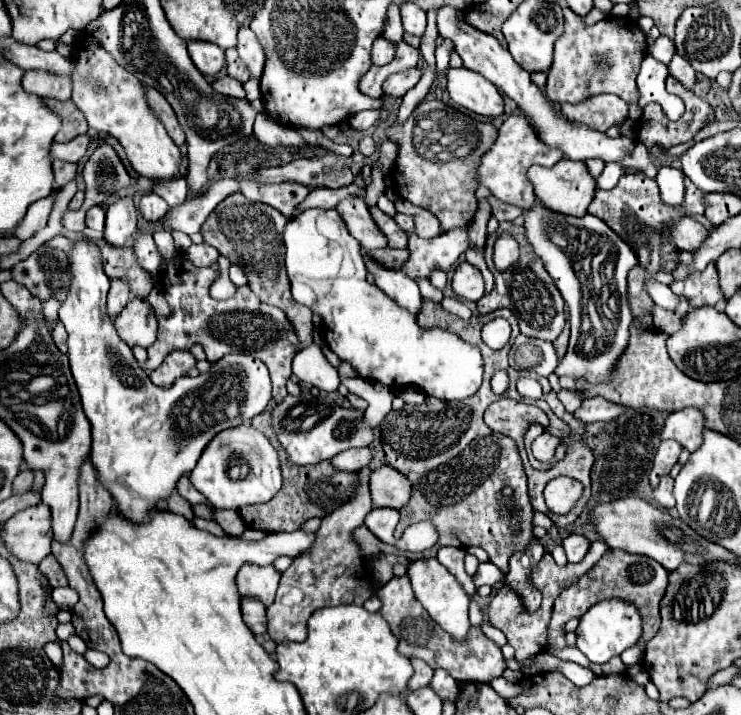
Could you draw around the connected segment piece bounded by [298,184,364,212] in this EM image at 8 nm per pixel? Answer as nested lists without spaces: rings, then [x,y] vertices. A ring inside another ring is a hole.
[[[350,184],[350,186],[344,186],[344,188],[338,188],[338,190],[332,190],[332,188],[312,188],[310,194],[306,196],[304,204],[298,204],[298,210],[304,212],[304,210],[310,210],[310,208],[334,208],[340,200],[348,198],[348,196],[362,196],[364,190],[358,188],[356,184]]]

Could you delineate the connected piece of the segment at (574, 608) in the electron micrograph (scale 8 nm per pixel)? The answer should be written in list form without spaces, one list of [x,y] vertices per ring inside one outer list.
[[[608,550],[592,570],[588,570],[584,576],[580,576],[570,588],[562,590],[560,596],[554,600],[550,628],[548,628],[548,648],[550,650],[566,648],[568,646],[566,632],[564,632],[566,622],[572,618],[580,618],[590,606],[594,606],[596,602],[606,600],[606,598],[622,598],[626,602],[636,604],[638,610],[642,612],[642,620],[644,620],[642,640],[650,640],[660,628],[658,604],[666,592],[666,586],[668,586],[668,572],[656,560],[652,560],[648,556],[634,556],[624,550]]]

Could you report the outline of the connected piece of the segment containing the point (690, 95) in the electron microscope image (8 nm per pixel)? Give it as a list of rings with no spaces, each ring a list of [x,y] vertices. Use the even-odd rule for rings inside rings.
[[[668,76],[668,80],[666,80],[666,90],[668,90],[670,94],[676,94],[676,96],[680,96],[680,98],[684,100],[686,112],[682,114],[680,120],[672,122],[672,120],[666,118],[666,114],[662,112],[660,104],[648,104],[648,106],[644,108],[642,118],[638,120],[638,134],[636,134],[638,142],[642,142],[648,150],[654,148],[654,146],[658,146],[658,148],[662,148],[662,150],[668,150],[670,146],[676,146],[676,144],[682,144],[682,142],[690,142],[704,126],[708,126],[708,124],[716,118],[714,108],[712,108],[706,100],[702,100],[702,98],[696,96],[692,90],[684,88],[682,84],[678,84],[678,80],[674,80],[672,76]],[[640,126],[642,126],[642,130],[640,130]]]

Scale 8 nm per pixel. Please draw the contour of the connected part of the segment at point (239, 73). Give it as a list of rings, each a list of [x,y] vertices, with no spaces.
[[[234,48],[226,50],[226,60],[228,60],[228,68],[226,68],[228,76],[230,76],[230,78],[238,78],[242,84],[248,82],[248,78],[250,78],[250,76],[248,76],[248,70],[246,70],[244,64],[240,62],[240,58],[238,58],[238,54],[236,54]]]

